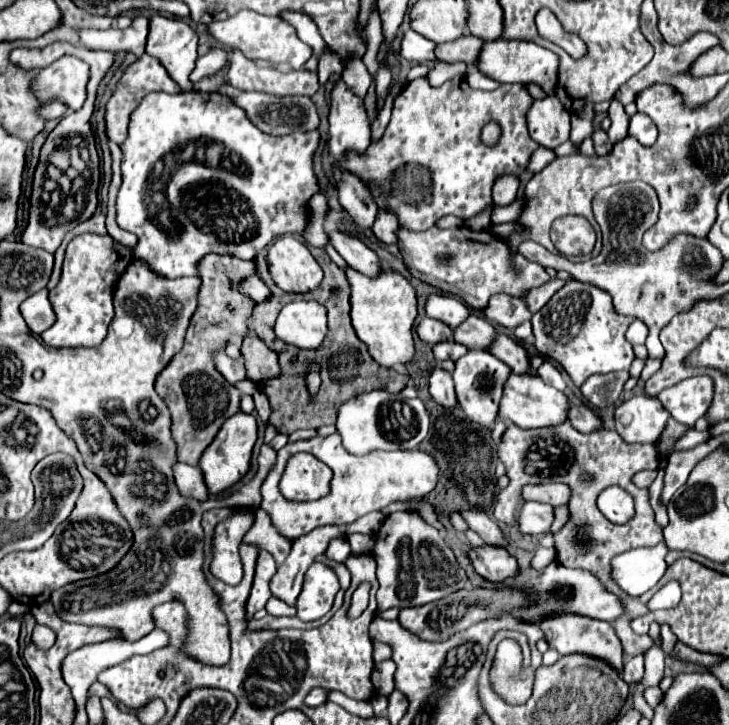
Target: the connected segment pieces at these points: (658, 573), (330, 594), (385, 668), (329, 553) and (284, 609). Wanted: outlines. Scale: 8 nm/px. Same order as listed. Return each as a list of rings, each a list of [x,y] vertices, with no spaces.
[[[660,541],[656,547],[648,547],[648,549],[632,549],[626,553],[620,553],[618,557],[612,559],[612,571],[610,577],[612,581],[630,597],[640,597],[644,595],[648,589],[652,589],[664,575],[666,571],[666,557],[668,547],[664,541]]]
[[[324,563],[310,565],[302,593],[296,601],[296,617],[302,621],[316,621],[326,615],[332,607],[334,595],[338,593],[340,583],[336,571]]]
[[[392,659],[374,665],[372,683],[378,695],[390,695],[394,691],[394,671],[396,671],[396,664]]]
[[[336,537],[336,539],[330,541],[330,545],[328,545],[324,555],[328,559],[332,559],[332,561],[344,562],[351,553],[352,549],[349,543],[340,537]]]
[[[270,597],[270,599],[268,599],[266,611],[268,611],[270,615],[276,615],[276,617],[282,617],[282,615],[294,615],[294,607],[282,603],[282,601],[276,599],[276,597]]]

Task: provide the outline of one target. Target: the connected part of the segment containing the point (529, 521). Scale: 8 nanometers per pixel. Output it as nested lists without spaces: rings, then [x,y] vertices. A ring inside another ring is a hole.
[[[528,501],[520,507],[518,527],[520,527],[522,533],[528,533],[528,535],[544,535],[544,533],[550,531],[552,519],[554,519],[552,505]]]

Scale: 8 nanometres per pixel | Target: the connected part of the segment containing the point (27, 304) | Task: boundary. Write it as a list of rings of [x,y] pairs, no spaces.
[[[42,289],[42,291],[30,295],[20,305],[20,311],[22,311],[22,317],[28,323],[30,331],[36,333],[36,335],[40,335],[48,327],[52,327],[54,321],[56,321],[54,307],[52,307],[52,303],[48,299],[48,289]]]

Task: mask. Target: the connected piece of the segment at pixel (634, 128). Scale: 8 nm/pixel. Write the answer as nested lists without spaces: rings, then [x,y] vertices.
[[[636,113],[632,119],[630,119],[630,131],[628,131],[632,137],[636,137],[642,145],[652,145],[658,137],[658,129],[654,125],[654,121],[644,115],[644,113]]]

